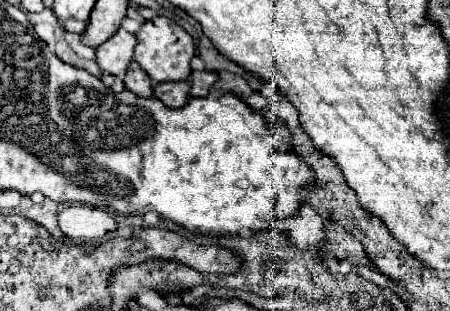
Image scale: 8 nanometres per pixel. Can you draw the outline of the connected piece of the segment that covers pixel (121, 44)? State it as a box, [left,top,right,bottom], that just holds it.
[96,27,136,77]

